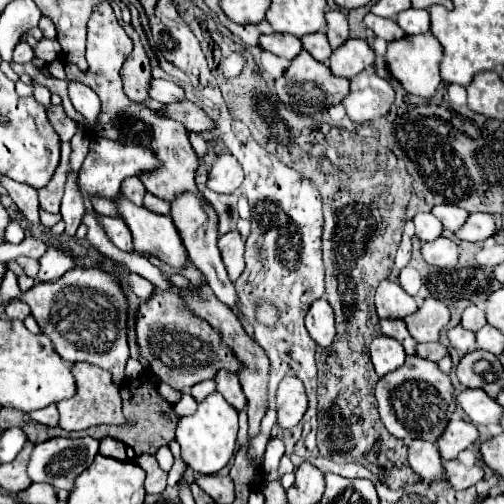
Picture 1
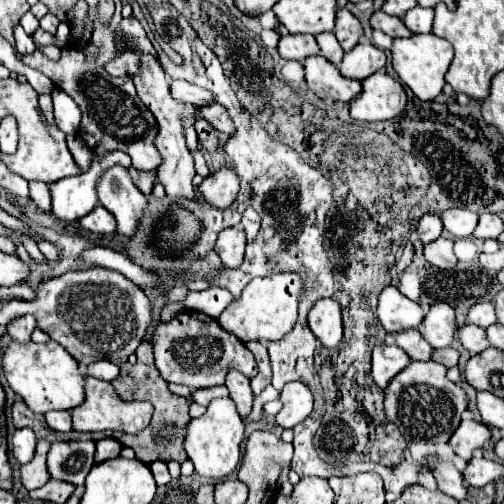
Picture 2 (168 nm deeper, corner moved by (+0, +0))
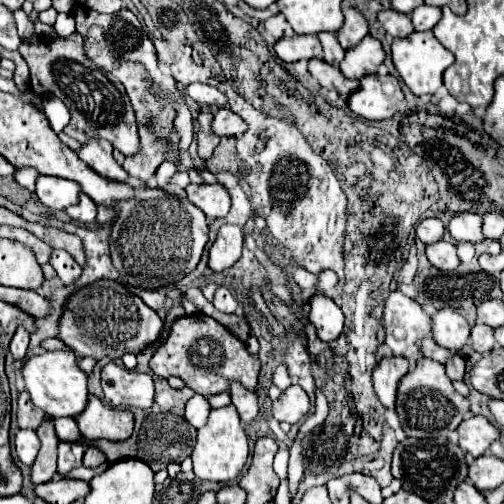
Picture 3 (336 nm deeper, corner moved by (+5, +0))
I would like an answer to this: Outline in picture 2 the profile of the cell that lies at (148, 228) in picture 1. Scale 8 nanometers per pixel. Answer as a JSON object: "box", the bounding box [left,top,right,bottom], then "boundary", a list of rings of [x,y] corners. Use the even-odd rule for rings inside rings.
{"box":[98,167,148,237],"boundary":[[[112,167],[98,183],[98,199],[118,221],[118,233],[132,237],[148,207],[146,197],[134,187],[124,167]]]}

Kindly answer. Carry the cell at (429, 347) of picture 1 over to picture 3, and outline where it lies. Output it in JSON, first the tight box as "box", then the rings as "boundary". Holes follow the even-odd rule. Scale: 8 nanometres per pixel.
{"box":[445,355,465,381],"boundary":[[[455,355],[453,359],[449,359],[449,363],[445,363],[447,367],[447,375],[451,381],[463,381],[465,377],[465,359],[461,355]]]}

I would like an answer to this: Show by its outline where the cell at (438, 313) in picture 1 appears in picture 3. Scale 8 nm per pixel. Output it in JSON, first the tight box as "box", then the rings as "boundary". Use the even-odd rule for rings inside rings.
{"box":[433,307,471,351],"boundary":[[[445,307],[433,317],[433,339],[437,345],[447,347],[451,351],[459,351],[469,343],[471,325],[463,315]]]}

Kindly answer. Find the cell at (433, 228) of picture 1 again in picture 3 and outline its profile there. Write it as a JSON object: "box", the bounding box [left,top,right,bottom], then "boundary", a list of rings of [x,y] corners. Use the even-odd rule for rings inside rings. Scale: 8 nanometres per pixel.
{"box":[417,217,445,245],"boundary":[[[429,217],[429,219],[423,219],[417,227],[417,237],[425,243],[425,245],[431,245],[431,243],[437,243],[443,233],[445,233],[445,223],[441,219],[435,219],[435,217]]]}

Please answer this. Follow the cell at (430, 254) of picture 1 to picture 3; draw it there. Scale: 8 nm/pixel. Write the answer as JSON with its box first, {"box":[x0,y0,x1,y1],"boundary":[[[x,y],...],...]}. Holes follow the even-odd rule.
{"box":[427,241,459,271],"boundary":[[[439,241],[433,245],[427,245],[427,259],[431,261],[431,265],[435,265],[437,269],[443,271],[453,271],[459,267],[459,257],[457,257],[457,249],[453,243],[449,241]]]}

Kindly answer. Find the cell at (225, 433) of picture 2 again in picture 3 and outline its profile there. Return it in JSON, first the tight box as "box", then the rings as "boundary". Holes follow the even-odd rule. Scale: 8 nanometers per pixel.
{"box":[191,405,249,483],"boundary":[[[229,405],[229,407],[221,407],[221,409],[211,409],[207,425],[203,425],[197,431],[197,441],[195,441],[193,453],[191,453],[195,475],[205,481],[229,483],[243,471],[247,457],[249,457],[249,443],[247,443],[245,429],[239,421],[235,407]]]}

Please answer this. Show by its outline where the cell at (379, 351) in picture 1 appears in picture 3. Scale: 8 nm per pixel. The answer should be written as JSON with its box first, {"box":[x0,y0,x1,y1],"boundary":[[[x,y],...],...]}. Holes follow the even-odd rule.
{"box":[373,355,409,409],"boundary":[[[393,355],[385,357],[375,367],[375,371],[373,371],[373,385],[375,385],[375,393],[377,393],[379,401],[385,407],[395,409],[397,387],[399,387],[399,381],[405,375],[407,369],[409,369],[409,361],[401,359],[401,357],[393,357]]]}

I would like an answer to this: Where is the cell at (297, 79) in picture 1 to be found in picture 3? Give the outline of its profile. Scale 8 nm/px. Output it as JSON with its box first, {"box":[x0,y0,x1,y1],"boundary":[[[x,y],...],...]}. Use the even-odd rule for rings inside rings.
{"box":[309,59,359,99],"boundary":[[[311,59],[309,61],[309,73],[321,83],[321,87],[325,89],[337,89],[337,93],[347,99],[353,91],[357,91],[359,81],[347,79],[339,67],[333,67],[329,63],[325,63],[323,59]]]}

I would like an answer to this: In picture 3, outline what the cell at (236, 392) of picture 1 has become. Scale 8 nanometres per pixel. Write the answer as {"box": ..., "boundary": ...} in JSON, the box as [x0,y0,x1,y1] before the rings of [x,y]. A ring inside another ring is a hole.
{"box":[229,383,259,425],"boundary":[[[231,383],[231,391],[229,393],[231,393],[233,405],[237,407],[237,413],[241,417],[241,423],[243,425],[251,423],[259,415],[257,395],[253,391],[247,391],[241,383]]]}

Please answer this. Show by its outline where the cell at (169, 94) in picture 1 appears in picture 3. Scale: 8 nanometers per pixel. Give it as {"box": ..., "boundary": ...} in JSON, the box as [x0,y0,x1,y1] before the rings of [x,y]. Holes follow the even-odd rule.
{"box":[185,83,227,109],"boundary":[[[193,83],[189,87],[185,87],[185,93],[191,95],[199,105],[207,105],[211,109],[221,109],[227,105],[227,95],[221,93],[217,87],[213,85],[205,85],[205,83]]]}

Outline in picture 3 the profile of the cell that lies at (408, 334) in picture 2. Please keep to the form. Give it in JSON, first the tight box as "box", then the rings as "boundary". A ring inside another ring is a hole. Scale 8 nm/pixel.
{"box":[421,337,455,363],"boundary":[[[431,337],[425,339],[425,343],[421,343],[421,353],[433,361],[439,361],[439,363],[447,363],[455,353],[445,349],[445,347],[439,347]]]}

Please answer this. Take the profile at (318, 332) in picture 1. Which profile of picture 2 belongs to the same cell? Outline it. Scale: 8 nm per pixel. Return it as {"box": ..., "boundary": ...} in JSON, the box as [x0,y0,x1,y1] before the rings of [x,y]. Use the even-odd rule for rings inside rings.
{"box":[308,299,342,347],"boundary":[[[320,299],[308,311],[308,325],[324,347],[336,347],[342,339],[340,307],[334,299]]]}

